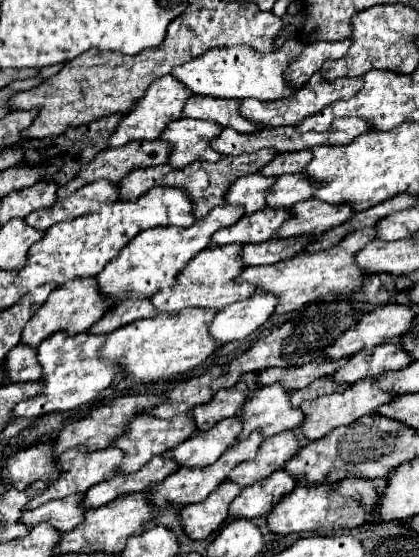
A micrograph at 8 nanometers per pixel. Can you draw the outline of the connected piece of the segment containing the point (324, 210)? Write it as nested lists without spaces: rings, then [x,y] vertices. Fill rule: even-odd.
[[[318,198],[298,202],[290,208],[290,212],[292,218],[282,224],[282,228],[278,230],[278,238],[298,238],[302,234],[320,236],[354,216],[350,214],[350,206],[346,206],[346,202],[342,206],[330,206],[328,202],[318,202]]]

